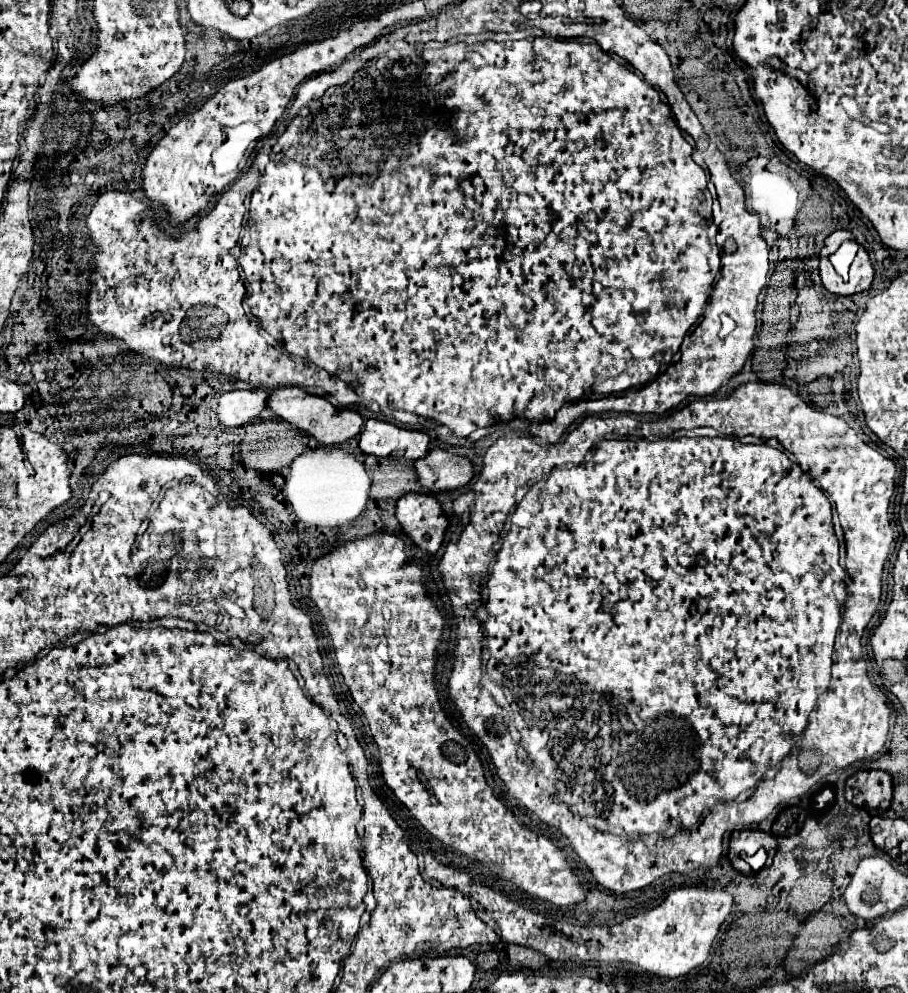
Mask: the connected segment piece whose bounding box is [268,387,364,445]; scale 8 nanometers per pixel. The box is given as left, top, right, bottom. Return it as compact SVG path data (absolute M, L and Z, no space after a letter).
M292 387L292 389L276 389L270 395L268 409L272 409L278 417L286 419L288 423L292 423L298 429L302 429L308 435L312 435L322 445L342 443L342 441L346 441L350 437L356 437L362 431L362 425L364 425L364 419L362 419L362 415L358 411L338 409L330 401L326 401L324 397L312 395L312 393L308 393L304 389L298 389L298 387Z

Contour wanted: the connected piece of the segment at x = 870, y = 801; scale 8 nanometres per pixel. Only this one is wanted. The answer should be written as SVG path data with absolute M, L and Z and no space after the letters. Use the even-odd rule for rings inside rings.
M856 771L846 781L846 799L858 807L886 811L892 805L892 777L886 771Z

